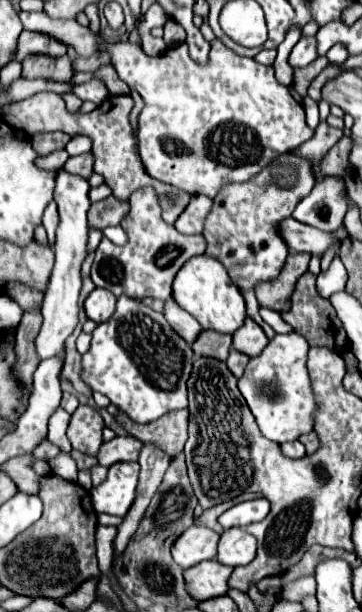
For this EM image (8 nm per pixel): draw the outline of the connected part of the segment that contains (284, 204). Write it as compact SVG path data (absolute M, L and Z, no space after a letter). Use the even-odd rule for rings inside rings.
M286 153L280 157L280 161L276 161L276 165L262 169L250 181L226 185L214 197L212 211L206 217L204 225L204 237L208 241L206 253L216 257L228 269L228 275L232 277L232 281L238 285L240 291L252 289L256 283L278 277L286 261L286 255L290 253L286 243L278 235L278 223L292 215L296 203L310 193L314 183L316 179L312 175L310 165L294 157L292 153ZM290 163L296 165L294 181L290 185L280 185L278 169Z

